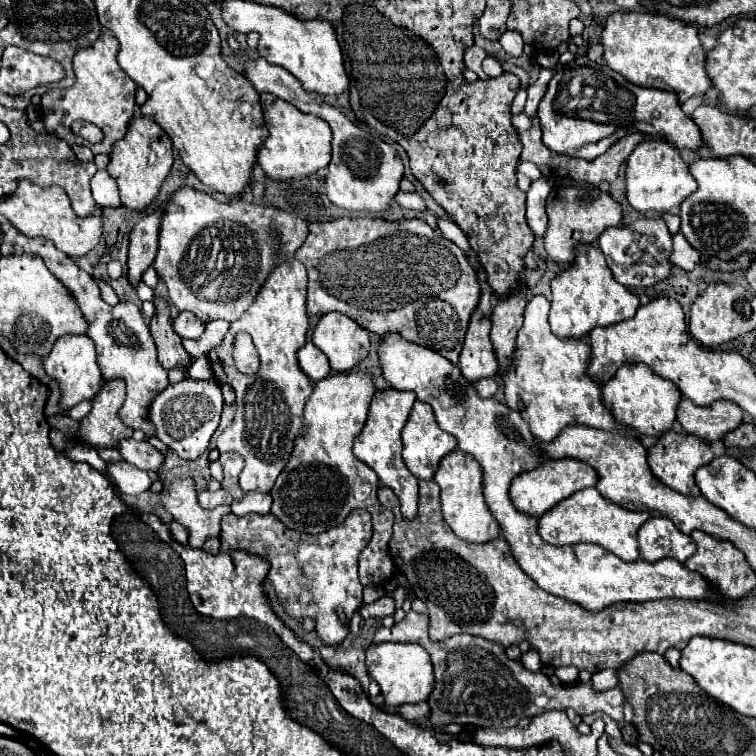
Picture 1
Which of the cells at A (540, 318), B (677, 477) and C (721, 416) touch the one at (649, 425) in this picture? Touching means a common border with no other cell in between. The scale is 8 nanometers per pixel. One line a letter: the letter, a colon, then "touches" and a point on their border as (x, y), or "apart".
A: touches (611, 412)
B: touches (663, 432)
C: touches (676, 408)

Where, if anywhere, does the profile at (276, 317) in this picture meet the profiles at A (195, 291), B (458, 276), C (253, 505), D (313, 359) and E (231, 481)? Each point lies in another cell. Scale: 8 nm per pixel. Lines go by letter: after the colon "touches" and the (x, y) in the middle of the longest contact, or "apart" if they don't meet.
A: touches (256, 293)
B: touches (306, 283)
C: touches (257, 491)
D: touches (299, 364)
E: touches (241, 470)

